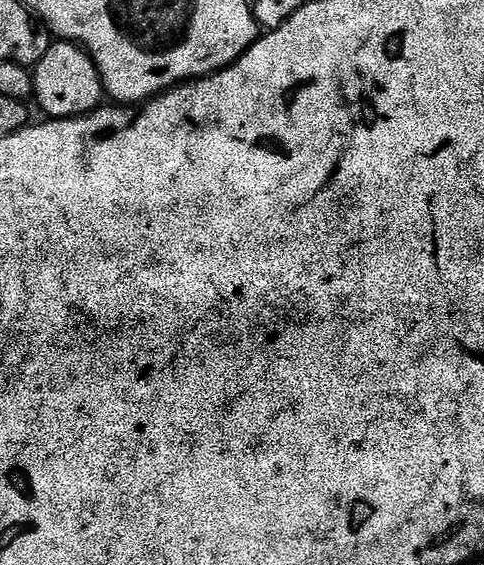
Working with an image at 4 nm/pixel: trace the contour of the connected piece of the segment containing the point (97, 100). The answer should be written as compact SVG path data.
M69 41L51 42L48 53L33 68L34 93L42 106L43 116L50 119L75 119L77 115L89 115L104 103L102 78L96 69L93 58L84 48Z

